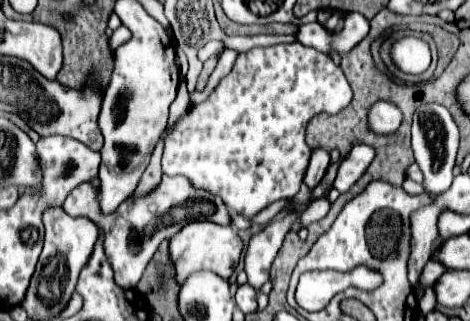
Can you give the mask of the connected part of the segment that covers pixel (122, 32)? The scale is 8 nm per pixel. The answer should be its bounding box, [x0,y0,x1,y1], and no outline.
[109,26,129,52]

